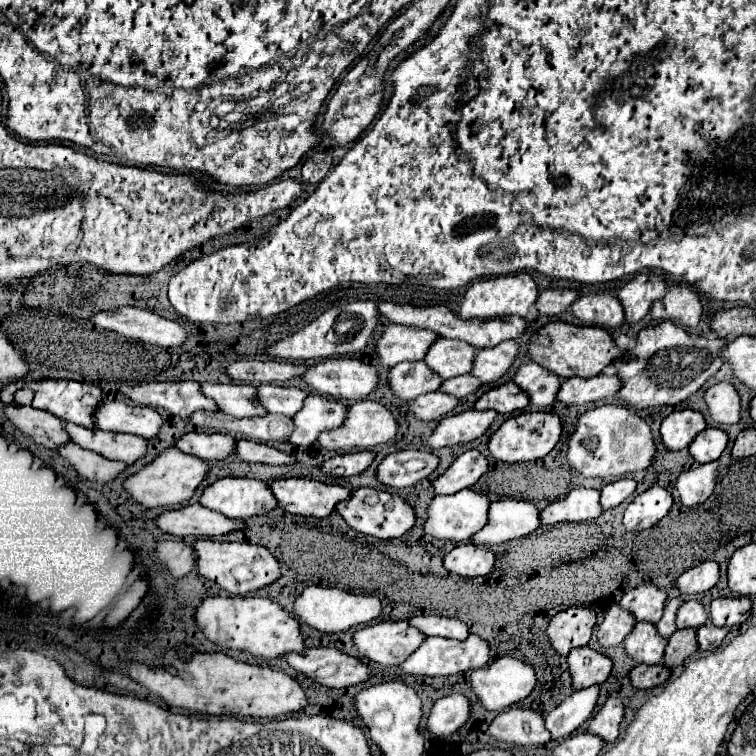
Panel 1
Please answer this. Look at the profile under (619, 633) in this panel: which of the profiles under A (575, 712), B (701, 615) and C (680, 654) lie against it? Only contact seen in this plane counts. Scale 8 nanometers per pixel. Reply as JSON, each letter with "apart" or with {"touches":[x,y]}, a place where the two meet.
{"A":"apart","B":"apart","C":"apart"}

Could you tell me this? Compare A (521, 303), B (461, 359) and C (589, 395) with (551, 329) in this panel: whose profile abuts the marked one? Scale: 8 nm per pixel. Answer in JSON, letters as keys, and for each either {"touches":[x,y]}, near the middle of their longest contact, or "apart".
{"A":"apart","B":"apart","C":{"touches":[588,377]}}

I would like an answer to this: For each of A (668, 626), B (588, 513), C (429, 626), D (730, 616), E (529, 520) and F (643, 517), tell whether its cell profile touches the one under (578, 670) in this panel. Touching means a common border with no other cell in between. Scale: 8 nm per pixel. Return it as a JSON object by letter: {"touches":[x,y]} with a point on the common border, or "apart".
{"A":"apart","B":"apart","C":"apart","D":"apart","E":"apart","F":"apart"}

